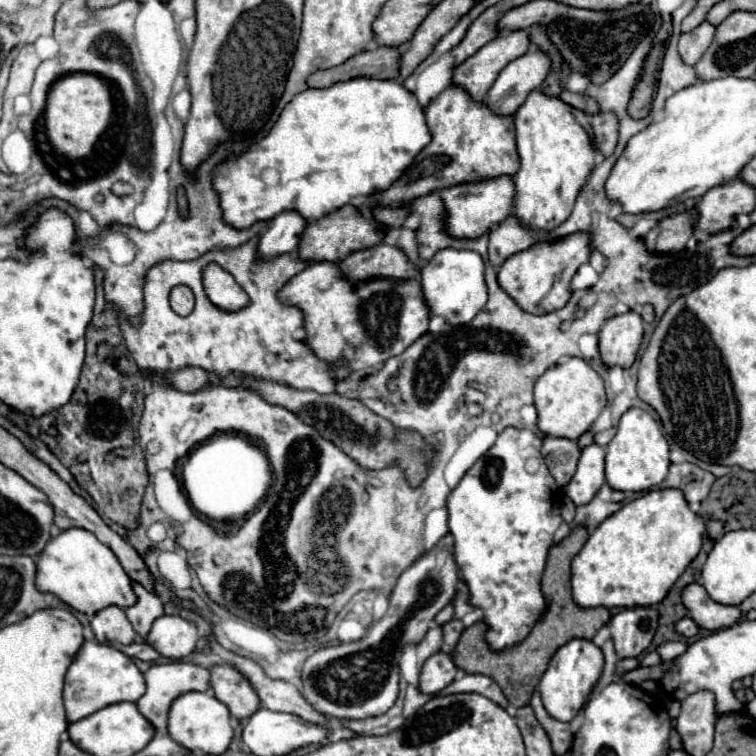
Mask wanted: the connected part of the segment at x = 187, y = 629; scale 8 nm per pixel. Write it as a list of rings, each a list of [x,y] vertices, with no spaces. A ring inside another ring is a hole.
[[[164,615],[154,621],[146,643],[152,645],[162,657],[184,659],[196,649],[198,629],[180,615]]]

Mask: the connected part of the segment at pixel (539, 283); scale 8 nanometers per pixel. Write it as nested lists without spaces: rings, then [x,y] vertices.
[[[570,235],[556,243],[540,243],[528,251],[516,253],[504,261],[498,269],[498,285],[516,301],[522,311],[532,315],[544,315],[562,309],[570,299],[570,281],[578,267],[590,259],[590,247],[586,235]]]

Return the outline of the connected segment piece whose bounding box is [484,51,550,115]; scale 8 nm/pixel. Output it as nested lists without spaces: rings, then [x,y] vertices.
[[[542,51],[524,53],[500,71],[484,105],[496,115],[514,115],[526,97],[540,87],[548,71],[550,59]]]

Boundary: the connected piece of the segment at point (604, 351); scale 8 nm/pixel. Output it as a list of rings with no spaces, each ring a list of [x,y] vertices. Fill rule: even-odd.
[[[632,311],[608,319],[598,333],[598,349],[604,365],[630,367],[638,355],[642,335],[642,317]]]

